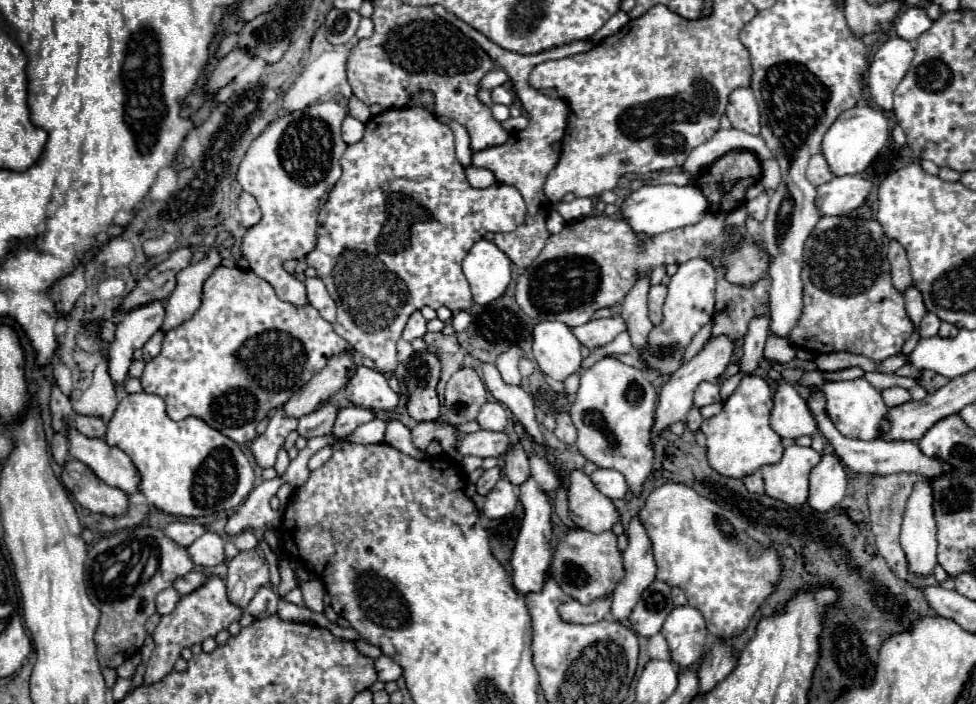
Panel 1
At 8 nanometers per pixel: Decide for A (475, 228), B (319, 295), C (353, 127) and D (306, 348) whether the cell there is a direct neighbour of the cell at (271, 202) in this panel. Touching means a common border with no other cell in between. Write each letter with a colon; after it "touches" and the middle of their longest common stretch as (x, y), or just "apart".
A: touches (324, 202)
B: touches (306, 292)
C: touches (340, 129)
D: touches (273, 288)

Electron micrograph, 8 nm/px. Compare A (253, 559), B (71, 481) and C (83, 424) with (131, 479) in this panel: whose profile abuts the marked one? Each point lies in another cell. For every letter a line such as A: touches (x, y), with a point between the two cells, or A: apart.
A: apart
B: touches (98, 476)
C: touches (84, 434)

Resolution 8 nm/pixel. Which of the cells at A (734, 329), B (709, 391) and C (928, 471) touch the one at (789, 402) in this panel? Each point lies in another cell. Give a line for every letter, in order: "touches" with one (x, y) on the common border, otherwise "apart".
A: apart
B: apart
C: touches (812, 415)

